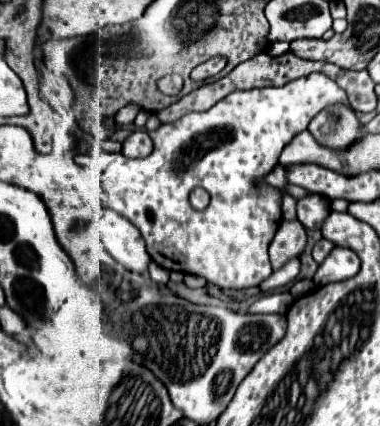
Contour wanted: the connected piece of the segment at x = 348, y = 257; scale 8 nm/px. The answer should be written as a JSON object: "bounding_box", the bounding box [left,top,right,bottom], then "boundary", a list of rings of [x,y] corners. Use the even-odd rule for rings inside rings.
{"bounding_box":[313,247,359,285],"boundary":[[[335,247],[329,257],[319,265],[313,281],[315,285],[327,285],[349,279],[359,273],[359,257],[351,249]]]}

